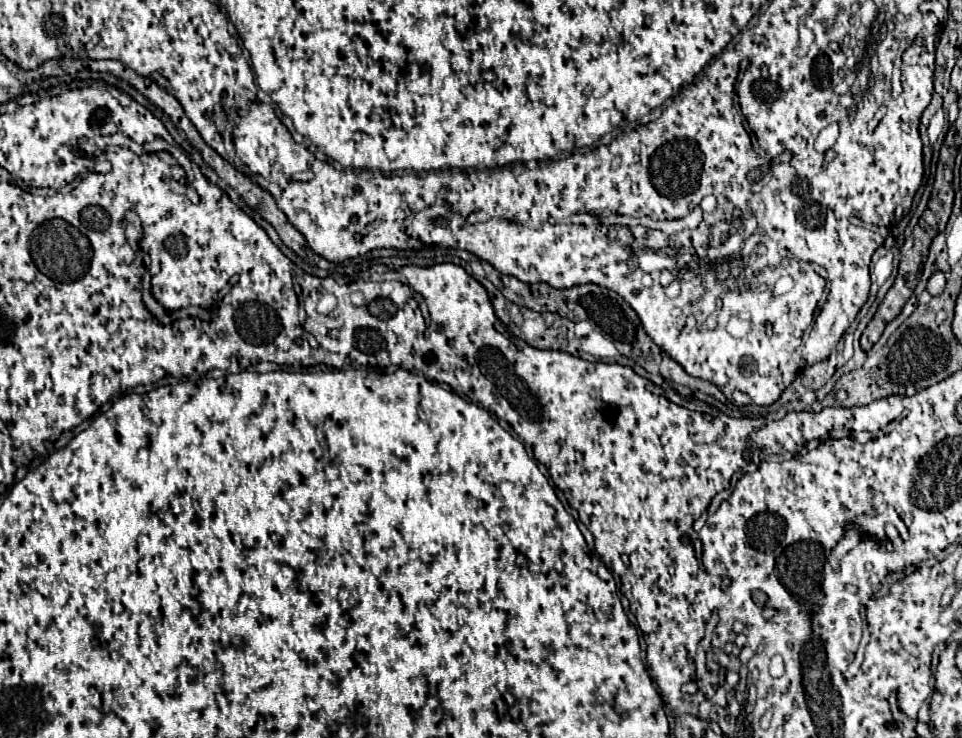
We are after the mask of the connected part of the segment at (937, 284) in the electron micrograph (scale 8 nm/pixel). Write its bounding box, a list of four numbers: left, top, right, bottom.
[927,272,945,296]

